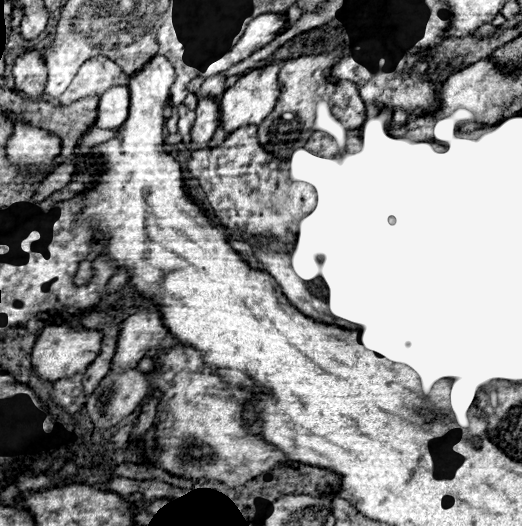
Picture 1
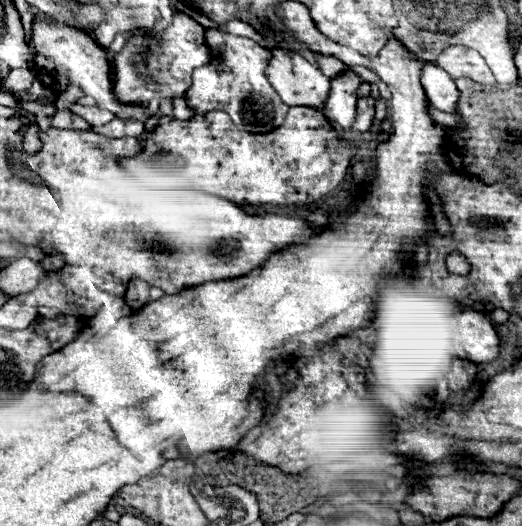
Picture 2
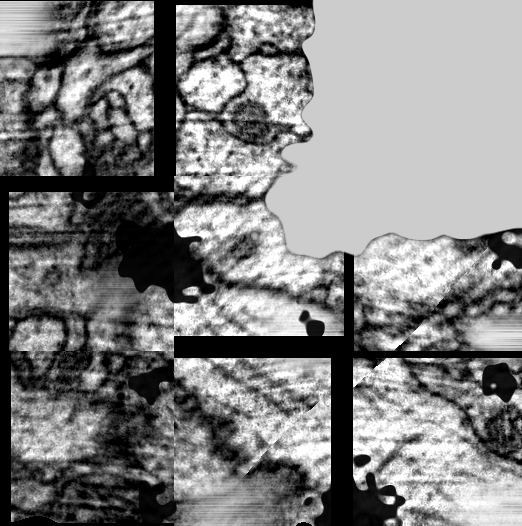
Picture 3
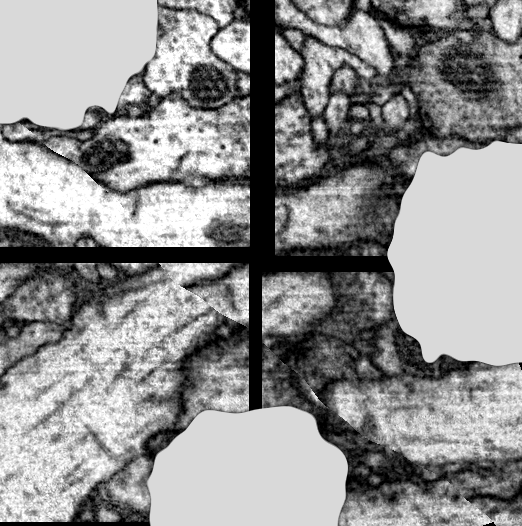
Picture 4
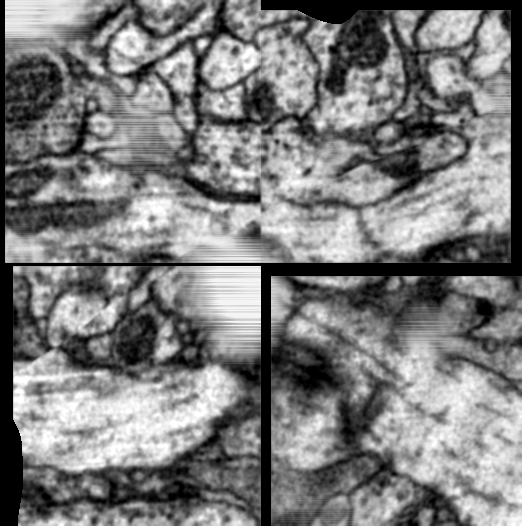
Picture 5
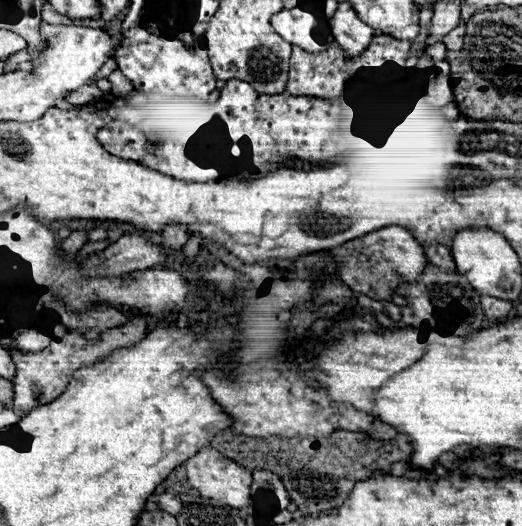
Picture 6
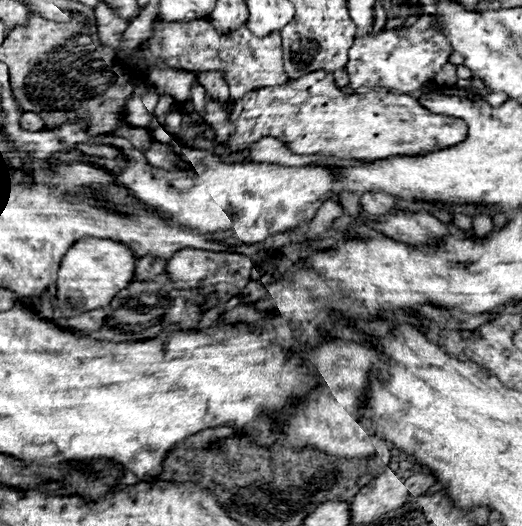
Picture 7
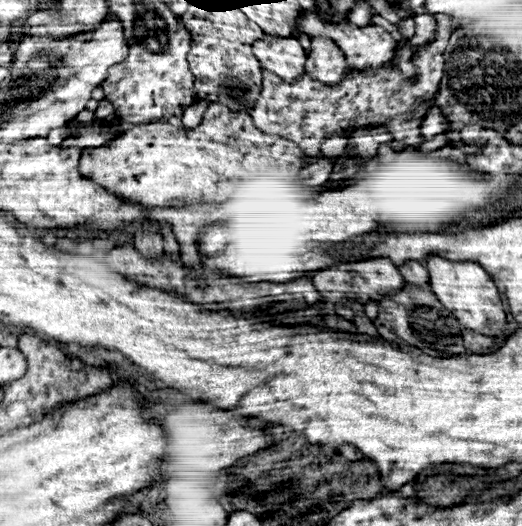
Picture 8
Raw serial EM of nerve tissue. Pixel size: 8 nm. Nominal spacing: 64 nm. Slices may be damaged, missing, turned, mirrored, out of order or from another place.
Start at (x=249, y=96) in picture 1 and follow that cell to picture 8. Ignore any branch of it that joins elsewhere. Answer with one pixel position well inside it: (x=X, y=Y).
(x=283, y=57)

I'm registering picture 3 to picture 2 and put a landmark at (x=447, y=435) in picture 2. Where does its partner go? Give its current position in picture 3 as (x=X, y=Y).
(x=35, y=428)

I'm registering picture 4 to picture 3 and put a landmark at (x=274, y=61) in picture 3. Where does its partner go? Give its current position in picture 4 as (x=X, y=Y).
(x=184, y=23)

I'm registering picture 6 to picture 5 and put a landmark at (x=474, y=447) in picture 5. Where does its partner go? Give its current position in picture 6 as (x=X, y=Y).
(x=120, y=443)

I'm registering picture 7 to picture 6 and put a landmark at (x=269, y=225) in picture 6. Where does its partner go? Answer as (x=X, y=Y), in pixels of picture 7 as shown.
(x=278, y=207)

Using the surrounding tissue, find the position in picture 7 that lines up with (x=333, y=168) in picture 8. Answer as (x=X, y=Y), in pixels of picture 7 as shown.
(x=209, y=123)

